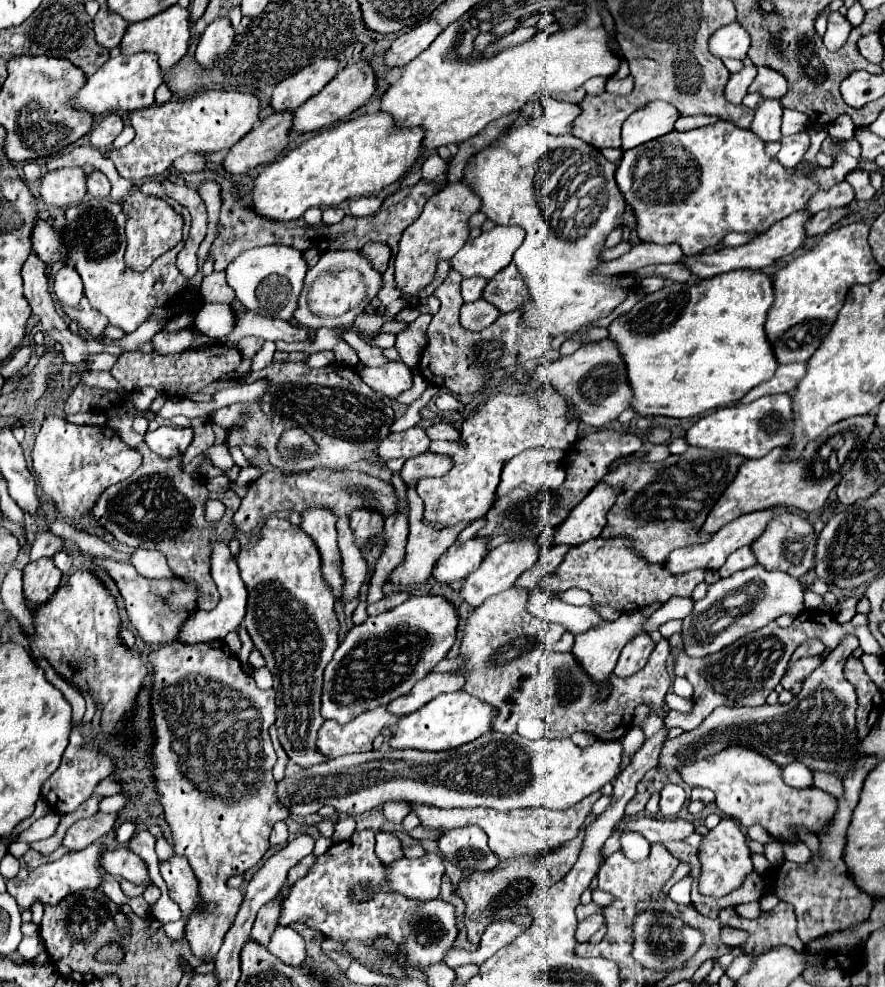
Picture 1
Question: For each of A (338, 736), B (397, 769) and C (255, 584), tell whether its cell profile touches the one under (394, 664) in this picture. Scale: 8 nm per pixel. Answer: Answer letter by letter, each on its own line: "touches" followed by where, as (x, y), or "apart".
A: touches (356, 716)
B: apart
C: touches (323, 682)

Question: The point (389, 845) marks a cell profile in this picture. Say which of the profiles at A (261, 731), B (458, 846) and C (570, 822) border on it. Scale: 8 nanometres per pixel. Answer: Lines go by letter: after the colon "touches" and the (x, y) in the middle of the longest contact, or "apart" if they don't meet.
A: apart
B: apart
C: apart

